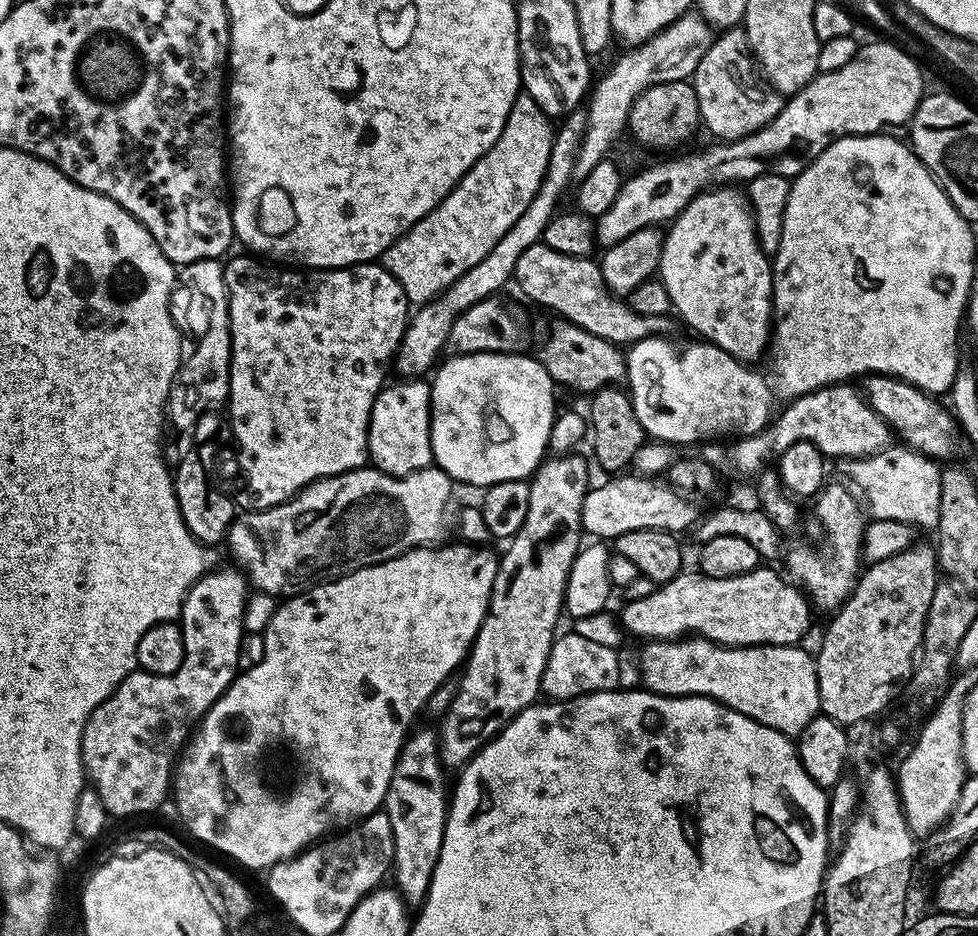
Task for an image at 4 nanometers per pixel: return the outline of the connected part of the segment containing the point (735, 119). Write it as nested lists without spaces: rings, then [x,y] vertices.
[[[743,27],[723,29],[713,39],[690,77],[698,98],[701,125],[720,142],[741,140],[766,126],[782,110],[785,97],[769,86],[764,69],[752,55]]]

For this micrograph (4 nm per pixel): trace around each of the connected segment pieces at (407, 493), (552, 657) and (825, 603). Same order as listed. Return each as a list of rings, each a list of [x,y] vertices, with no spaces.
[[[375,466],[355,468],[315,480],[284,504],[241,511],[228,527],[226,545],[255,591],[273,598],[296,596],[326,580],[336,580],[354,570],[390,562],[390,558],[398,558],[412,548],[439,545],[445,539],[444,519],[448,516],[452,488],[452,479],[435,466],[405,476],[391,476]]]
[[[562,632],[553,639],[550,646],[546,670],[542,670],[541,693],[549,701],[559,702],[588,696],[592,692],[617,691],[621,687],[617,649],[592,636],[583,636],[580,632]]]
[[[825,483],[814,500],[816,520],[824,531],[824,545],[821,548],[811,548],[808,544],[800,544],[786,552],[787,575],[807,593],[813,609],[820,611],[821,608],[827,614],[835,613],[848,599],[856,587],[858,573],[862,568],[866,512],[861,501],[853,496],[840,484]]]

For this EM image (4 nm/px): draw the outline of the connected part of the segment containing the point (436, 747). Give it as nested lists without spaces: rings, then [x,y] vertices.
[[[424,728],[421,732],[413,731],[405,740],[398,762],[394,766],[394,774],[390,778],[388,792],[384,796],[382,811],[390,818],[390,826],[394,830],[394,858],[391,871],[396,872],[394,887],[400,893],[405,905],[419,906],[423,904],[430,878],[434,874],[434,866],[438,862],[438,854],[442,850],[444,824],[448,820],[449,793],[444,792],[444,775],[446,769],[440,763],[440,738],[435,731]]]

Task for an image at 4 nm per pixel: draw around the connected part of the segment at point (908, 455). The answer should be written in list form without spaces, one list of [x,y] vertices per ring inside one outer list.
[[[889,446],[873,456],[847,461],[843,465],[844,472],[860,487],[859,495],[870,509],[872,520],[893,520],[906,522],[917,529],[935,529],[940,522],[941,465],[933,457],[923,456],[907,446],[896,447]]]

